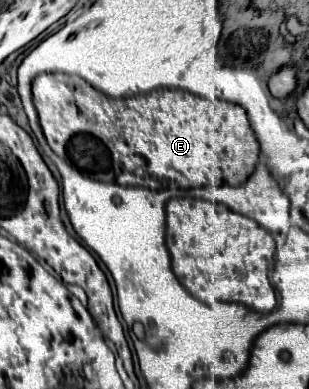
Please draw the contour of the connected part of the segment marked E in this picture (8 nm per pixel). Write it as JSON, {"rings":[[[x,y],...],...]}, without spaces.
{"rings":[[[62,72],[38,74],[32,82],[32,98],[48,146],[58,158],[72,166],[78,164],[78,170],[92,180],[144,186],[150,190],[162,190],[170,184],[180,188],[218,188],[222,184],[242,184],[242,180],[254,172],[258,160],[260,148],[246,118],[246,110],[226,100],[212,102],[184,90],[154,90],[134,98],[110,98],[80,76]]]}

